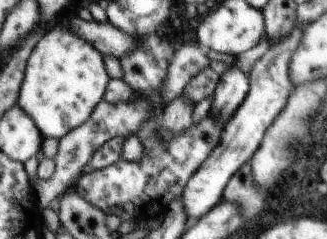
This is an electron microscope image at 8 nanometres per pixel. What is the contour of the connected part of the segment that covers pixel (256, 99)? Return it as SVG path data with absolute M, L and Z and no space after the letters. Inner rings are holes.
M307 23L295 26L289 35L277 43L271 44L271 47L253 65L248 77L251 82L251 91L249 91L248 97L233 117L227 121L227 124L223 125L220 142L211 150L209 157L189 178L184 187L181 197L188 218L199 219L203 217L223 200L227 182L243 164L247 164L247 161L252 159L253 154L260 148L266 129L269 129L269 126L283 111L295 88L289 77L289 62L306 27Z

